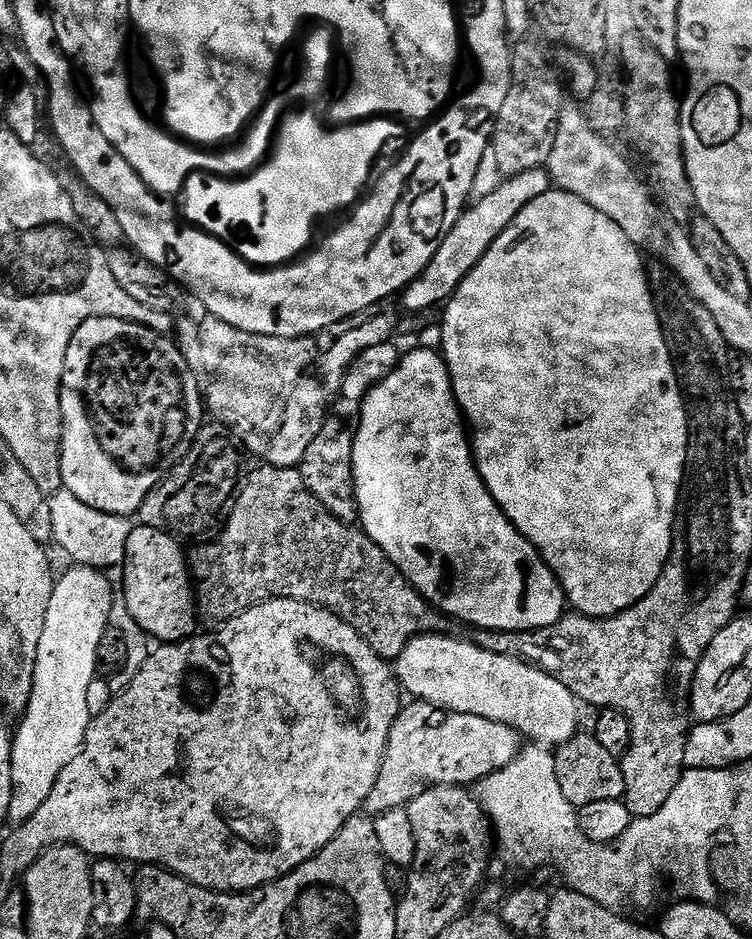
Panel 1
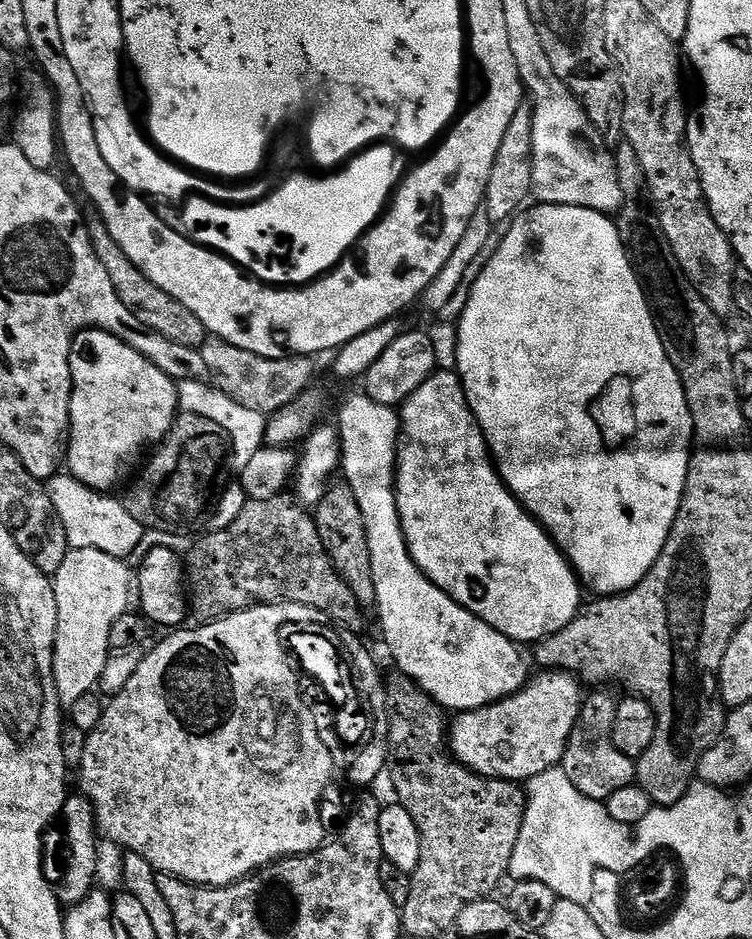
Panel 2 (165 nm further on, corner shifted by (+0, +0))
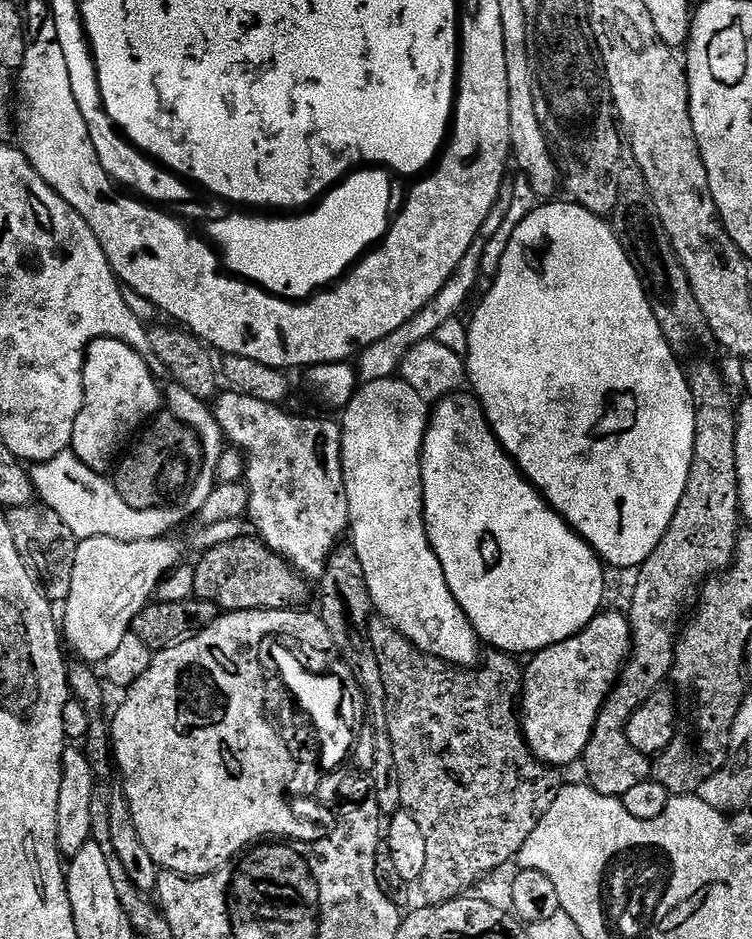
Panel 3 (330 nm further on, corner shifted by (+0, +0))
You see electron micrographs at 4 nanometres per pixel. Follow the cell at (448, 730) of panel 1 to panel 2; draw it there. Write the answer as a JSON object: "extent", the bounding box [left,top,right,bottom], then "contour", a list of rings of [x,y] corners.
{"extent":[450,670,582,782],"contour":[[[544,670],[541,676],[533,675],[528,683],[508,696],[493,704],[475,708],[473,712],[459,713],[450,724],[450,751],[459,764],[465,764],[471,772],[479,776],[493,776],[495,780],[527,782],[538,774],[557,767],[564,759],[566,742],[578,722],[582,703],[581,681],[571,672]]]}

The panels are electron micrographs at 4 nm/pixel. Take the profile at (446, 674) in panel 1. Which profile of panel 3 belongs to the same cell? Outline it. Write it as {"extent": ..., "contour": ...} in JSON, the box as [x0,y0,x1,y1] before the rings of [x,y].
{"extent":[340,378,482,670],"contour":[[[393,378],[391,380],[370,380],[361,383],[356,389],[354,398],[342,409],[342,443],[340,457],[344,463],[344,485],[346,486],[346,498],[348,499],[348,527],[350,529],[350,544],[356,549],[358,562],[362,562],[362,570],[366,574],[366,586],[370,590],[373,609],[389,624],[393,624],[400,633],[418,650],[430,654],[439,660],[445,660],[453,668],[471,670],[481,663],[482,641],[477,636],[474,626],[466,618],[462,606],[454,598],[450,586],[446,582],[446,574],[434,554],[434,550],[428,541],[426,534],[426,522],[424,521],[424,491],[422,490],[422,458],[424,457],[424,436],[428,433],[428,421],[430,419],[430,404],[418,391],[414,390],[405,380]]]}

